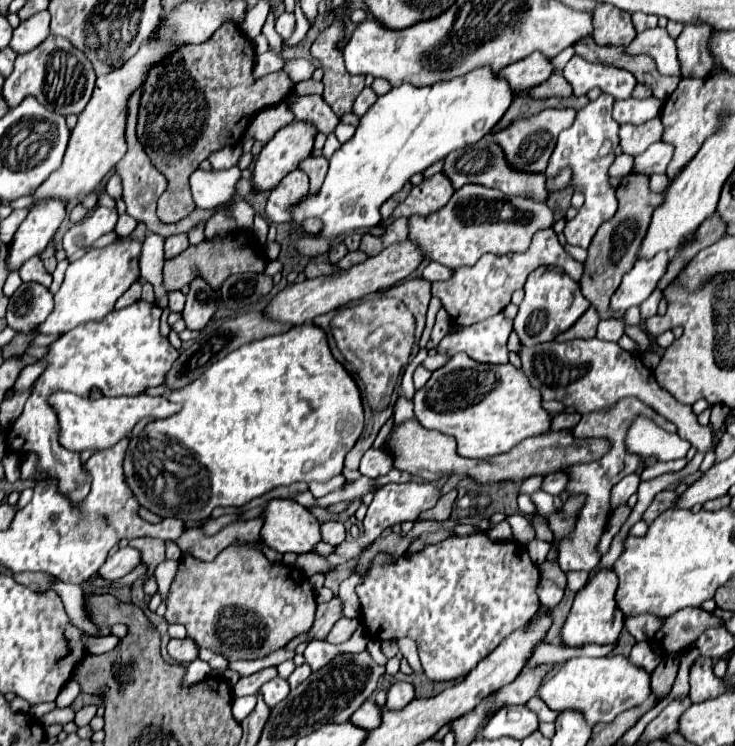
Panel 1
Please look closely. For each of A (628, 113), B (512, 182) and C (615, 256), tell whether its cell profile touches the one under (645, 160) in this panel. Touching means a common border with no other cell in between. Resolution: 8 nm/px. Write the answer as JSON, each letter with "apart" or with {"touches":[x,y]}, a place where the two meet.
{"A":"apart","B":"apart","C":{"touches":[640,173]}}

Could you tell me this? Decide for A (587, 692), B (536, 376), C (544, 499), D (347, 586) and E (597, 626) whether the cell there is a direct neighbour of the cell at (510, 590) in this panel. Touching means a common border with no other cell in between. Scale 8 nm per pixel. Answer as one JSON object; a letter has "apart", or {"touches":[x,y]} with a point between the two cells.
{"A":"apart","B":"apart","C":"apart","D":{"touches":[357,594]},"E":"apart"}

